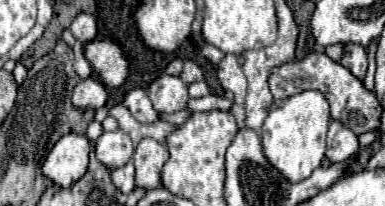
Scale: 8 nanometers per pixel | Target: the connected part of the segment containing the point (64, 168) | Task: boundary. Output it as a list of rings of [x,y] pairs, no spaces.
[[[70,132],[62,136],[50,150],[48,158],[42,164],[42,174],[50,178],[54,184],[70,188],[86,174],[88,154],[90,154],[88,138]]]

